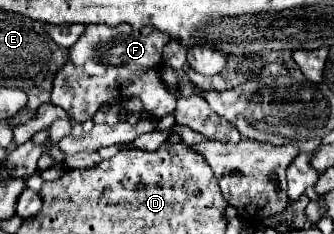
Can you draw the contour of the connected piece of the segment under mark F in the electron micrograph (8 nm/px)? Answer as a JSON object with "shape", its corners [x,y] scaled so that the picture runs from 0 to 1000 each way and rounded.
{"shape":[[[260,111],[249,154],[207,205],[207,256],[159,342],[153,444],[183,453],[231,521],[278,504],[314,436],[362,436],[392,410],[416,410],[428,470],[464,504],[512,487],[530,419],[494,385],[470,308],[488,197],[506,171],[506,145],[482,145],[470,120],[398,128],[392,111]]]}

